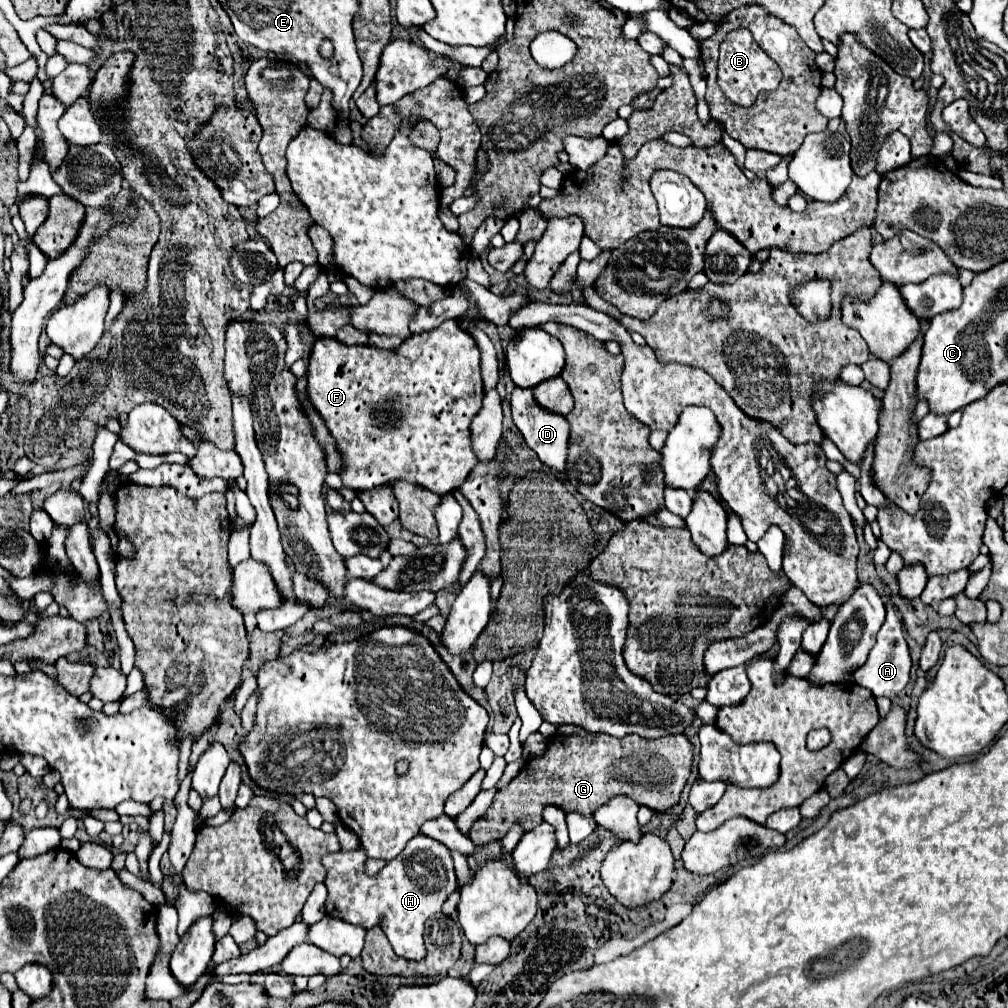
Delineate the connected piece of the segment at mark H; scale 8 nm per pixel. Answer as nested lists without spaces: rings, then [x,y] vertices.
[[[419,834],[375,876],[367,876],[365,860],[367,856],[361,846],[349,852],[323,856],[323,866],[327,870],[325,886],[329,890],[325,904],[327,914],[331,918],[363,926],[365,930],[379,926],[383,928],[397,956],[405,960],[423,960],[423,926],[431,916],[441,912],[443,902],[457,890],[449,848],[429,836]]]

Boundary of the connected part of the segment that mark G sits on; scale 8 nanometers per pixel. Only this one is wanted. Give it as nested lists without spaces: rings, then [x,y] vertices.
[[[597,734],[595,742],[583,742],[577,736],[551,736],[545,756],[527,760],[527,766],[493,798],[493,804],[485,818],[477,820],[469,838],[477,844],[489,844],[503,840],[513,824],[521,824],[523,832],[543,822],[543,808],[557,806],[565,814],[579,812],[593,816],[599,806],[607,804],[615,796],[629,796],[639,806],[647,806],[653,812],[671,810],[683,792],[683,786],[691,774],[693,744],[685,734],[647,740],[637,734],[629,734],[621,740],[607,734]]]

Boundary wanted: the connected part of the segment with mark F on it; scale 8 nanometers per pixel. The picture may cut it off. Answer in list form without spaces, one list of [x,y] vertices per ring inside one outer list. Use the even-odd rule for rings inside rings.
[[[445,320],[439,328],[435,328],[431,332],[409,336],[397,350],[379,350],[373,346],[347,346],[347,344],[339,342],[337,338],[317,338],[313,344],[311,358],[309,358],[307,394],[309,394],[311,404],[317,408],[317,412],[325,420],[327,428],[331,430],[333,438],[337,440],[337,448],[339,448],[343,462],[345,462],[345,470],[341,474],[341,480],[351,490],[371,490],[371,488],[379,488],[379,486],[389,486],[395,480],[407,480],[411,484],[417,484],[417,486],[423,486],[431,492],[435,492],[439,496],[453,492],[455,484],[459,484],[459,480],[465,480],[467,472],[471,472],[471,468],[475,468],[475,464],[479,462],[473,448],[471,448],[469,430],[471,430],[471,420],[475,418],[475,414],[481,408],[483,392],[485,390],[483,390],[481,372],[479,372],[479,348],[477,348],[475,340],[465,330],[461,330],[455,320]]]

